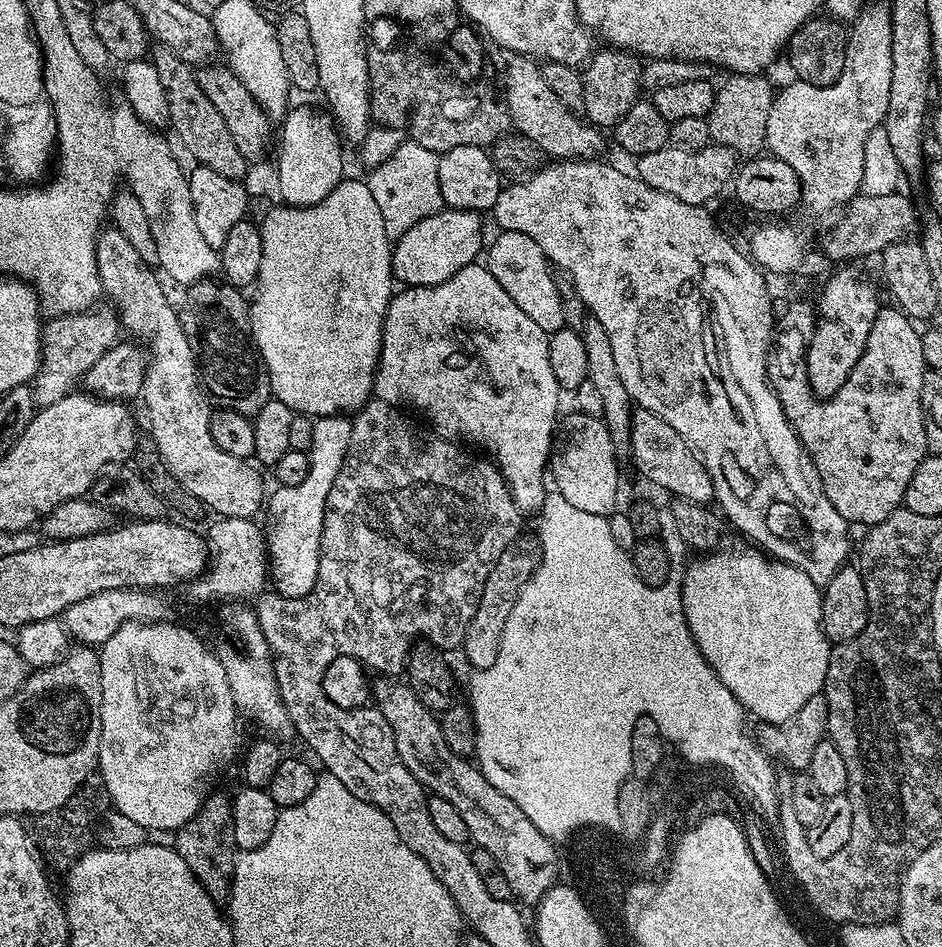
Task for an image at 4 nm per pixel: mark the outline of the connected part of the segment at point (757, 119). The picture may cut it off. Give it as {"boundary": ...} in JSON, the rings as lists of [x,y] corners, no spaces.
{"boundary":[[[732,74],[724,85],[717,87],[714,110],[710,110],[706,118],[713,144],[728,148],[740,158],[755,158],[765,151],[766,122],[770,119],[774,95],[774,87],[766,77],[764,74]]]}

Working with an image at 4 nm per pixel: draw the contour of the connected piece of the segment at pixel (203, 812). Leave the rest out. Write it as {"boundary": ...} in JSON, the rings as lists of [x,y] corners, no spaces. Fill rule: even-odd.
{"boundary":[[[209,795],[183,826],[175,829],[174,847],[176,853],[190,866],[194,878],[217,902],[227,901],[232,890],[232,875],[236,865],[238,849],[234,838],[234,818],[232,817],[232,800],[224,796]]]}

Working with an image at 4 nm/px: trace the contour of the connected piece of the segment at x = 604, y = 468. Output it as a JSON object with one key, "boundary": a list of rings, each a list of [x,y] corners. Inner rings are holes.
{"boundary":[[[572,410],[568,417],[563,417],[562,432],[564,437],[559,437],[554,451],[550,457],[550,476],[556,479],[555,491],[566,502],[571,502],[577,510],[586,510],[590,514],[599,516],[611,516],[617,511],[616,495],[620,492],[620,466],[616,462],[618,453],[614,442],[610,438],[610,430],[605,426],[603,419],[599,416],[587,416],[579,410]]]}

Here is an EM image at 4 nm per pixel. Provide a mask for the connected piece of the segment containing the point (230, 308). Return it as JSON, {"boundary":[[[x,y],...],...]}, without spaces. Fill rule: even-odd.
{"boundary":[[[220,278],[198,280],[187,292],[184,308],[179,309],[180,325],[196,355],[196,364],[200,368],[200,378],[205,389],[238,414],[254,418],[272,396],[272,387],[270,374],[258,359],[256,344],[252,340],[252,323],[248,317],[250,304],[245,293]]]}

